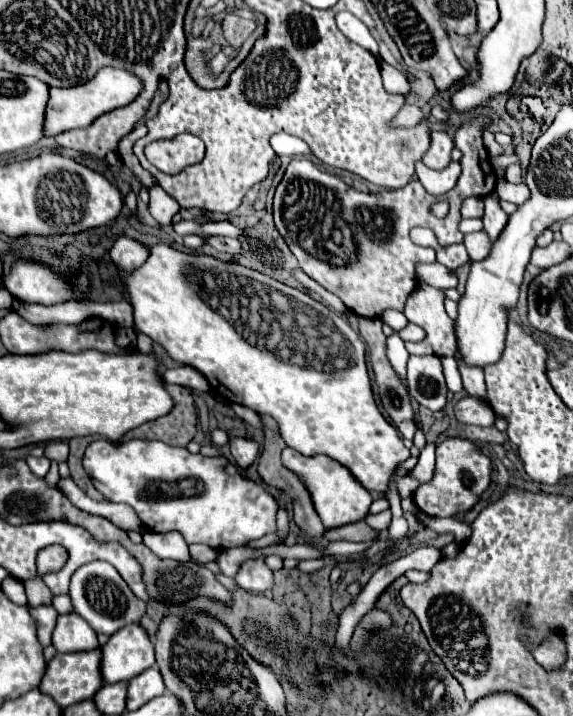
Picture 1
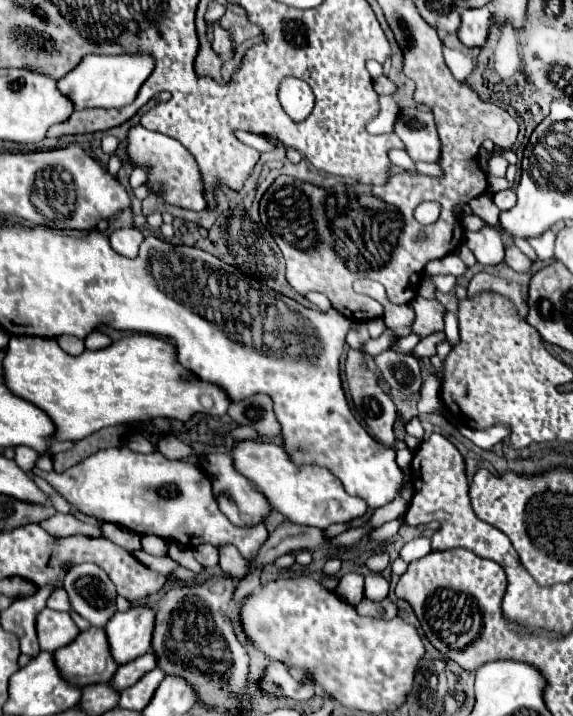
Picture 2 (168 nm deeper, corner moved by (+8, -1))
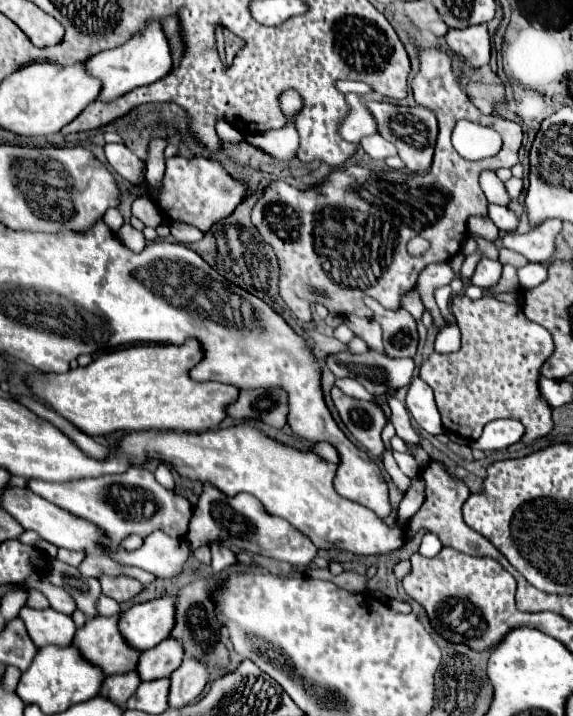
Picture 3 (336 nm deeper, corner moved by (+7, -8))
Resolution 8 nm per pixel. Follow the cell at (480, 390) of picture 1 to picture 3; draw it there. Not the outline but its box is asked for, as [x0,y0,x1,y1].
[435,285,455,321]

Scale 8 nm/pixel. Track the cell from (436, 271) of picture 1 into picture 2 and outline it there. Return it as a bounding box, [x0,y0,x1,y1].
[430,276,456,294]

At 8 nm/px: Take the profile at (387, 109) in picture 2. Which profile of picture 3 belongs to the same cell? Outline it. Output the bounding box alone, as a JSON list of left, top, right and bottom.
[339,95,377,143]

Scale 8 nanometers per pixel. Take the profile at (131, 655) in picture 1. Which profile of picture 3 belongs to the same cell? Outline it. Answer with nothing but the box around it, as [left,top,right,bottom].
[119,597,175,651]

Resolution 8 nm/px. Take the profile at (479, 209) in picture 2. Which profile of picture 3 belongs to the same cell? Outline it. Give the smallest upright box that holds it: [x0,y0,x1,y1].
[467,217,499,241]

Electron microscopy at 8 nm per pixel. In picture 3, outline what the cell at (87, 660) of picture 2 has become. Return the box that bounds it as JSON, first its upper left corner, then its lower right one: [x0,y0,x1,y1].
[73,615,141,675]

